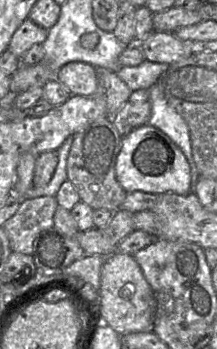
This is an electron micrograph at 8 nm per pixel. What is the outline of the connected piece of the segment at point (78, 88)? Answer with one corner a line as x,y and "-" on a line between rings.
67,63
57,72
54,79
63,84
71,95
87,97
97,92
96,68
88,63

